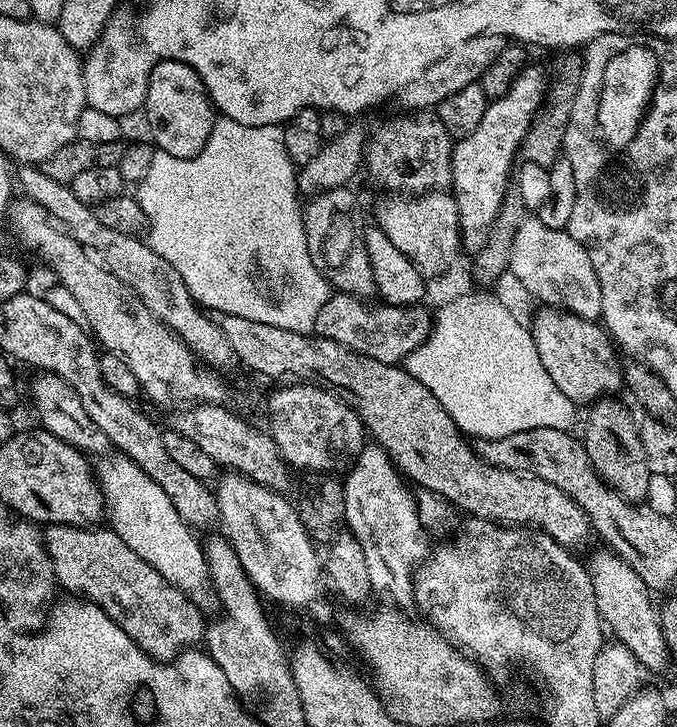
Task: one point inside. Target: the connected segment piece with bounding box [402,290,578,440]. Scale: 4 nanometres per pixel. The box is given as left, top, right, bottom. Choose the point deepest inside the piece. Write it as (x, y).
(478, 361)

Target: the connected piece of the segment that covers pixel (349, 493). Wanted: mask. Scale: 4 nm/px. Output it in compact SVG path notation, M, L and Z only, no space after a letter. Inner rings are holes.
M377 444L365 445L344 478L345 525L362 546L373 591L398 608L413 601L414 570L417 571L430 554L429 537L421 524L416 497L393 457Z

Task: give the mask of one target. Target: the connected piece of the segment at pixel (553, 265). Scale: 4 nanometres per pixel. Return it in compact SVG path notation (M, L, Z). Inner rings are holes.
M526 218L518 230L508 263L510 271L526 286L533 299L544 306L562 308L587 320L601 315L602 286L587 256L587 250L565 229L550 230L538 218Z

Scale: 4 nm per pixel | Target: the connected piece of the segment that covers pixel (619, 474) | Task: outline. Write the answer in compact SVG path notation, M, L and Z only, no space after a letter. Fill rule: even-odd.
M605 398L591 405L587 412L588 429L582 435L582 443L594 470L624 500L647 501L648 487L654 483L654 477L646 462L646 449L642 447L637 417L632 417L627 406L619 404L616 398Z

